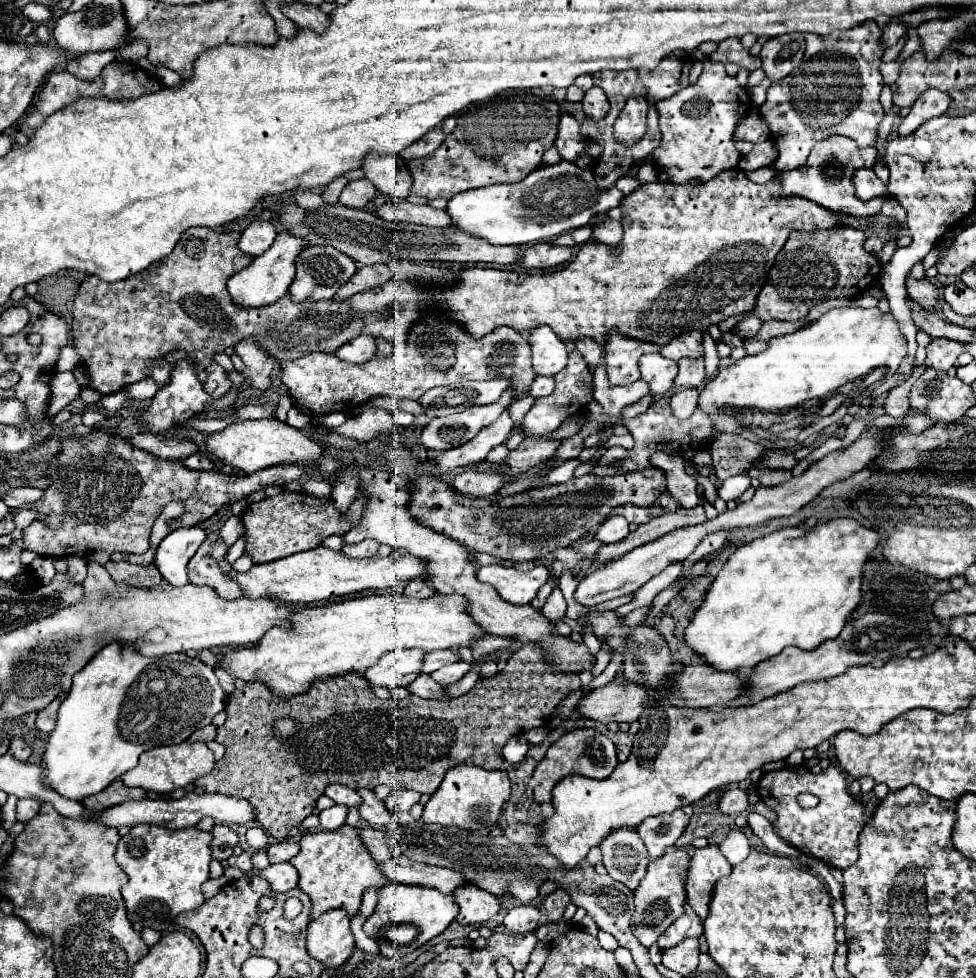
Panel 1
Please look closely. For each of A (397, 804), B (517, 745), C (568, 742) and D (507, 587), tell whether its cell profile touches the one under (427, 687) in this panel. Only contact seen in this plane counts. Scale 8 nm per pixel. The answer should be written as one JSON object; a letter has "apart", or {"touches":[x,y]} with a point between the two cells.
{"A":"apart","B":"apart","C":"apart","D":"apart"}

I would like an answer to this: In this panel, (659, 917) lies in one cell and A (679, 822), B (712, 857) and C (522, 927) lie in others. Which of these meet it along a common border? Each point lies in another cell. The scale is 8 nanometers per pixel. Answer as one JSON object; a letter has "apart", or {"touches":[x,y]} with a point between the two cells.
{"A":{"touches":[661,856]},"B":{"touches":[685,877]},"C":"apart"}

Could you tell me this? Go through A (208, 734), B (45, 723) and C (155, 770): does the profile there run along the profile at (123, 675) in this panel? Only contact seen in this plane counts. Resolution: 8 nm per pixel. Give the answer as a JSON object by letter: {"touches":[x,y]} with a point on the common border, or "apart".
{"A":{"touches":[197,729]},"B":{"touches":[56,718]},"C":{"touches":[148,750]}}

